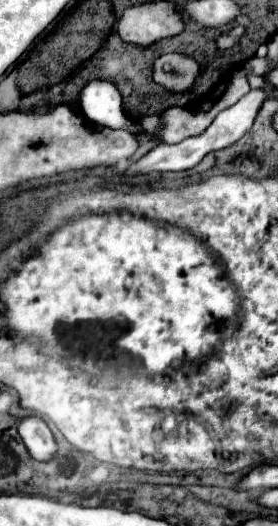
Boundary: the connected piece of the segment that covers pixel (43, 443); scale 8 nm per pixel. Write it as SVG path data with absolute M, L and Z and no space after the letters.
M23 417L19 423L19 435L27 445L31 457L37 461L47 461L57 451L53 433L41 417Z

